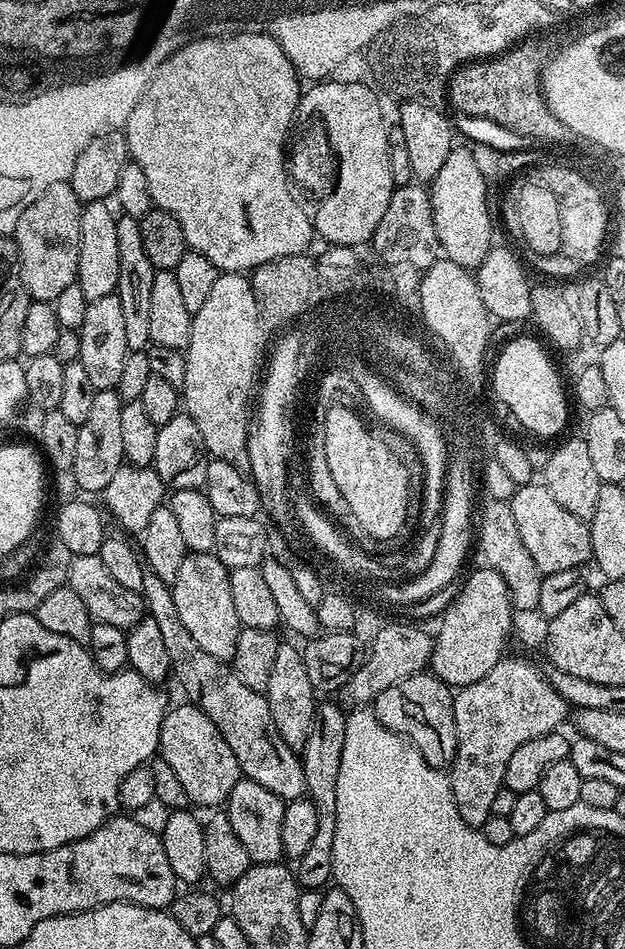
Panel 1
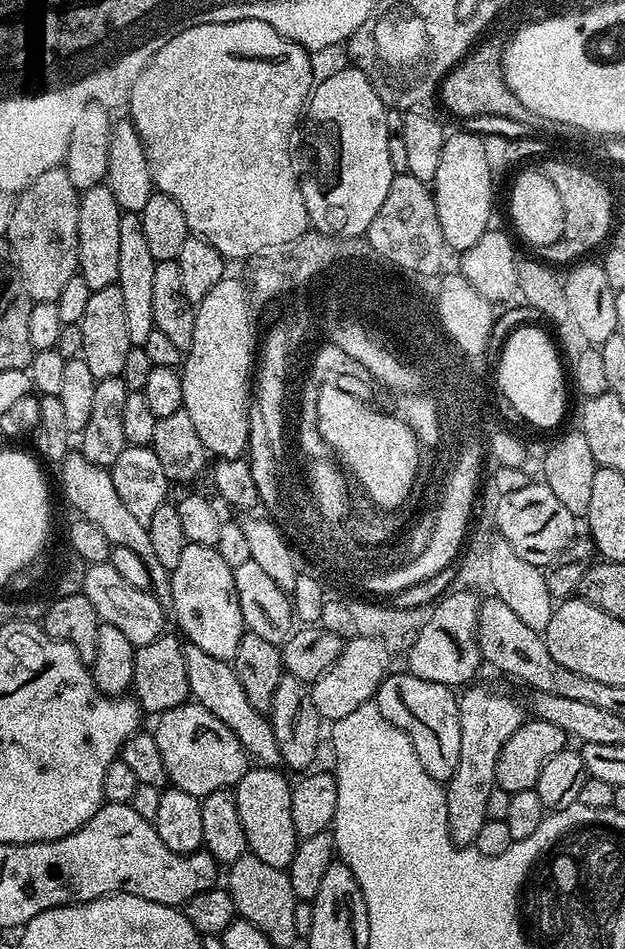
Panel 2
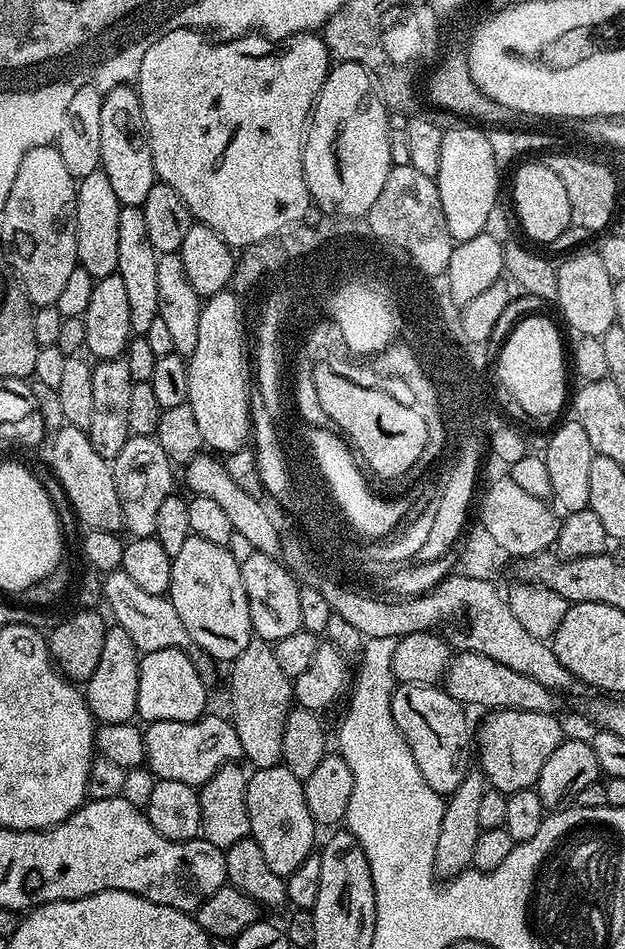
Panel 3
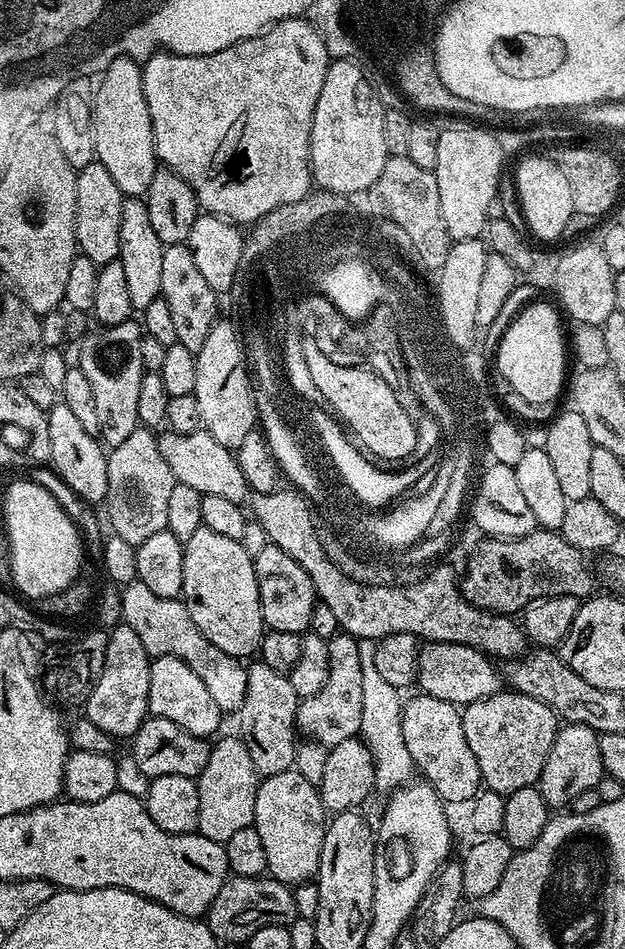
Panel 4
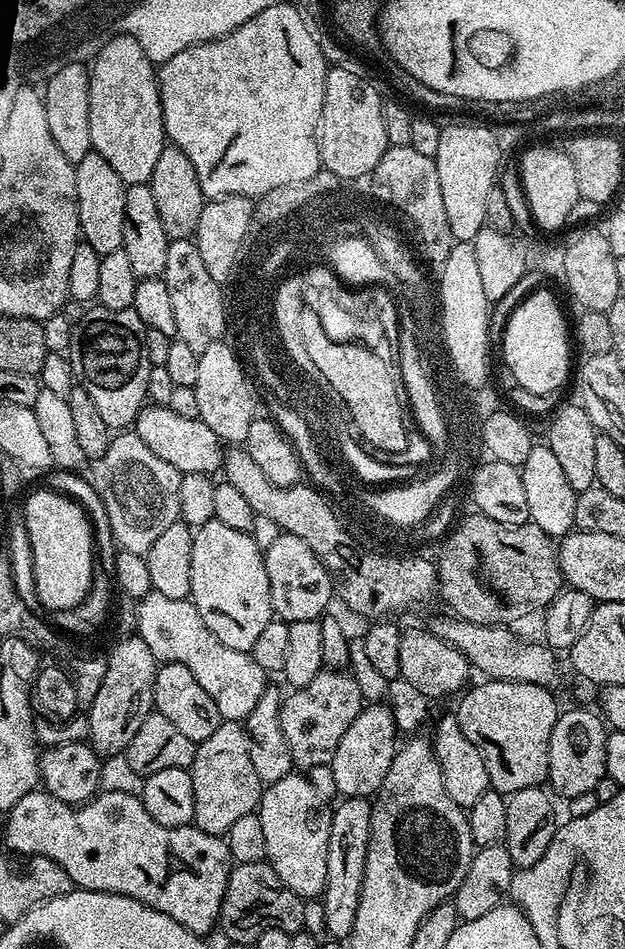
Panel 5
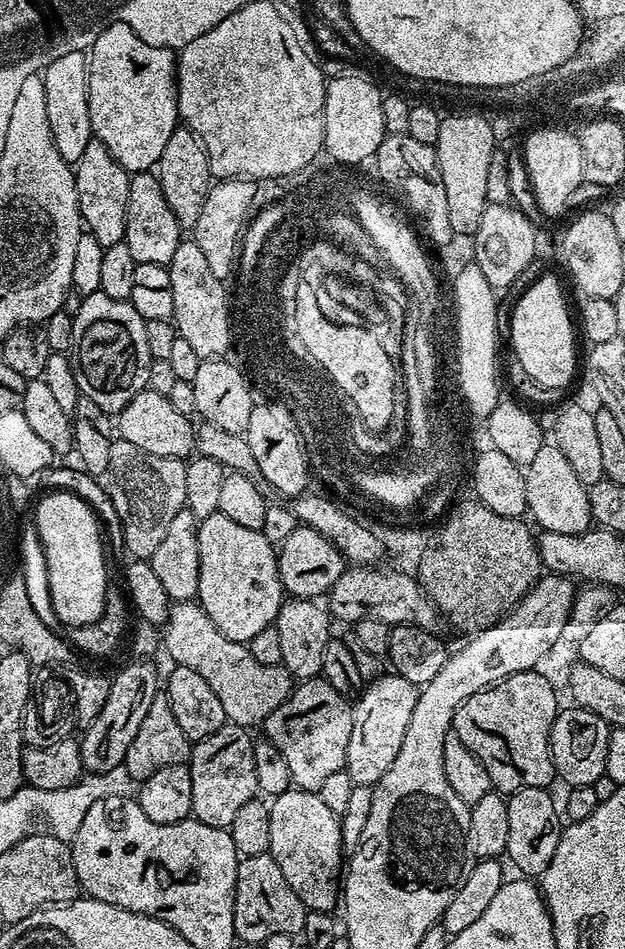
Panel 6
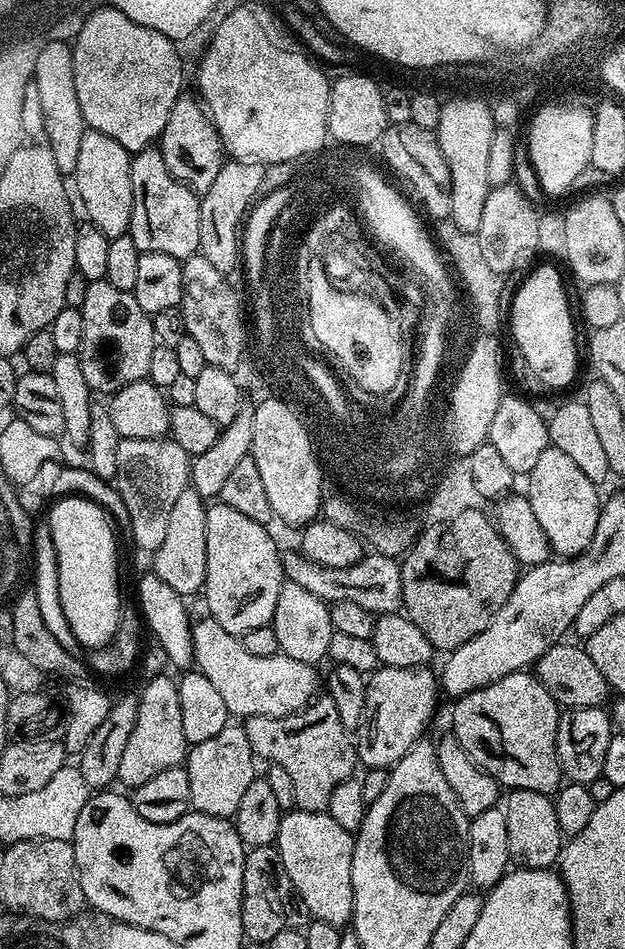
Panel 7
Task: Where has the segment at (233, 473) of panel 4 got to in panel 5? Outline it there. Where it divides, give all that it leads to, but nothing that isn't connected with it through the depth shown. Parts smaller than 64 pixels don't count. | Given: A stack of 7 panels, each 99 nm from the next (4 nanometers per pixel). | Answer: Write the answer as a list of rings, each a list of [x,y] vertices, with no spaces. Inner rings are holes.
[[[149,403],[141,408],[140,413],[136,415],[134,430],[138,438],[142,438],[142,442],[146,442],[150,450],[154,450],[154,454],[158,454],[158,458],[170,462],[170,466],[174,466],[181,474],[185,472],[215,473],[215,468],[217,471],[221,467],[226,455],[222,449],[222,441],[216,437],[214,430],[210,430],[210,426],[206,426],[206,422],[194,416],[174,414],[172,408],[163,404]]]

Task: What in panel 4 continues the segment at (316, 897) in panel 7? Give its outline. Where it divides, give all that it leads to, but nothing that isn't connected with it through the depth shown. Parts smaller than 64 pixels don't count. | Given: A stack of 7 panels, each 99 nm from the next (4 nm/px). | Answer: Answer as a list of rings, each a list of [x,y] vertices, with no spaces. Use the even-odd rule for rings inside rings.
[[[294,770],[263,777],[256,787],[254,826],[258,830],[258,838],[262,838],[262,847],[266,849],[267,875],[273,880],[297,886],[309,883],[317,875],[326,829],[326,809],[320,800],[317,785],[306,782],[306,778]]]

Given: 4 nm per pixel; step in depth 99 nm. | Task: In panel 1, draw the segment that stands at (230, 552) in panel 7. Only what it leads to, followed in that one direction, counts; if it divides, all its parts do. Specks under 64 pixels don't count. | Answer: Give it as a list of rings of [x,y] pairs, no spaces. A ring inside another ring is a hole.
[[[189,552],[178,569],[178,578],[171,584],[174,607],[182,617],[186,631],[206,654],[214,654],[214,658],[225,662],[231,661],[236,653],[236,635],[242,627],[234,610],[228,573],[228,568],[212,552]]]

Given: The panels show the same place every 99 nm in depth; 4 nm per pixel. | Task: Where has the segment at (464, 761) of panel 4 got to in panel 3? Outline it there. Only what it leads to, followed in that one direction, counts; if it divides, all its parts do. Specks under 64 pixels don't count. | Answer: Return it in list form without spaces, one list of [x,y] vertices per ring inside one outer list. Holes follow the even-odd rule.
[[[397,683],[396,688],[392,692],[392,713],[394,714],[394,722],[398,726],[398,730],[402,730],[402,734],[406,738],[406,742],[410,746],[410,754],[414,754],[414,763],[418,765],[418,770],[422,774],[422,778],[426,778],[426,786],[430,786],[430,790],[434,790],[439,796],[449,797],[454,790],[458,790],[458,786],[462,786],[462,778],[466,778],[466,774],[474,764],[474,732],[468,729],[468,716],[465,705],[460,704],[454,698],[450,698],[450,694],[445,692],[443,687],[436,684],[401,684]]]

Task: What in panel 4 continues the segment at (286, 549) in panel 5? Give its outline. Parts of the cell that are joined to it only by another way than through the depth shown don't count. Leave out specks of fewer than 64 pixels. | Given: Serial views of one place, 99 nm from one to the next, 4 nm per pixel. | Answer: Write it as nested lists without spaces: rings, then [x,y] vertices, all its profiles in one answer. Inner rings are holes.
[[[266,543],[254,558],[254,574],[258,578],[258,598],[265,629],[307,633],[312,626],[314,606],[318,603],[310,574],[306,574],[286,550],[270,543]]]

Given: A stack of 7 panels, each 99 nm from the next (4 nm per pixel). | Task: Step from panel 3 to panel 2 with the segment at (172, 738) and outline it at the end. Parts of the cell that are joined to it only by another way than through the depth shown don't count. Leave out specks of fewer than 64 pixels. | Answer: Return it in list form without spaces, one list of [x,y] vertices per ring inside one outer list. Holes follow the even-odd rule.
[[[185,702],[155,717],[154,735],[162,762],[166,762],[166,774],[171,787],[186,790],[201,798],[214,794],[214,790],[235,789],[236,783],[250,767],[250,757],[242,742],[226,726],[226,722],[214,718],[206,706]]]

